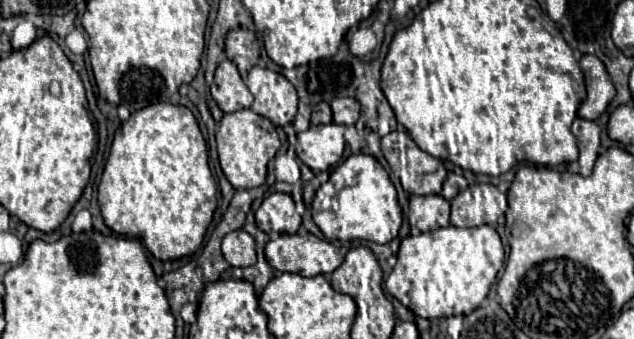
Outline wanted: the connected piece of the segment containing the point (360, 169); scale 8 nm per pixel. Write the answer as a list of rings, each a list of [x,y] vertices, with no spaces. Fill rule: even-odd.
[[[350,155],[316,191],[312,201],[312,219],[328,241],[360,239],[382,245],[390,243],[398,235],[402,225],[402,209],[384,167],[370,155]]]

